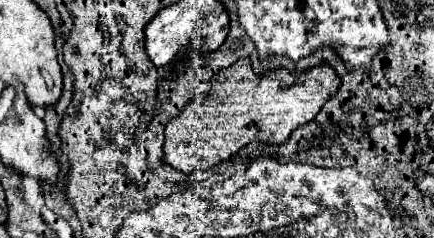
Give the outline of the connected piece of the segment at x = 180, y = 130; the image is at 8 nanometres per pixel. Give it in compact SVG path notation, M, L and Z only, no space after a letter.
M239 59L213 75L211 91L203 103L193 105L189 101L177 117L167 121L163 163L183 173L195 173L211 169L253 141L283 145L291 131L317 115L325 99L329 99L337 87L339 77L329 65L319 65L301 73L273 69L265 75L255 75L249 59Z

